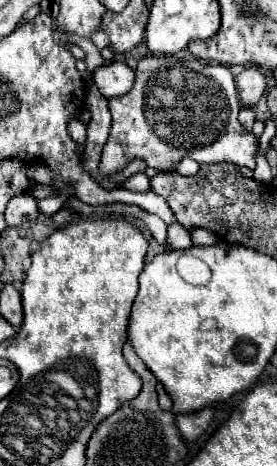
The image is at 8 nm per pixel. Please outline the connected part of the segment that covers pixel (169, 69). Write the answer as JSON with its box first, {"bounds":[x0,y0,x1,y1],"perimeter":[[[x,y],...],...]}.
{"bounds":[101,56,259,174],"perimeter":[[[147,56],[139,60],[135,70],[135,86],[125,96],[109,100],[109,110],[113,114],[111,136],[103,148],[101,172],[113,174],[127,166],[127,162],[141,158],[149,168],[173,170],[173,166],[189,156],[199,164],[221,164],[229,162],[235,166],[255,168],[255,158],[259,152],[259,138],[245,132],[237,120],[239,98],[233,74],[221,64],[209,64],[201,60],[179,60],[175,56]]]}

